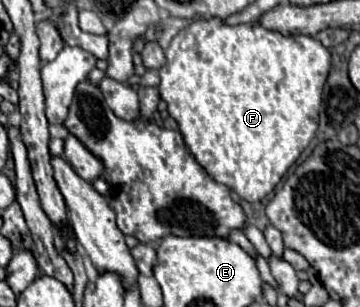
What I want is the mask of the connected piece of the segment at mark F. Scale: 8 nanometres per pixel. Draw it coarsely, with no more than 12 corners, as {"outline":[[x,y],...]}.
{"outline":[[195,20],[159,94],[219,184],[261,202],[317,132],[331,54]]}

